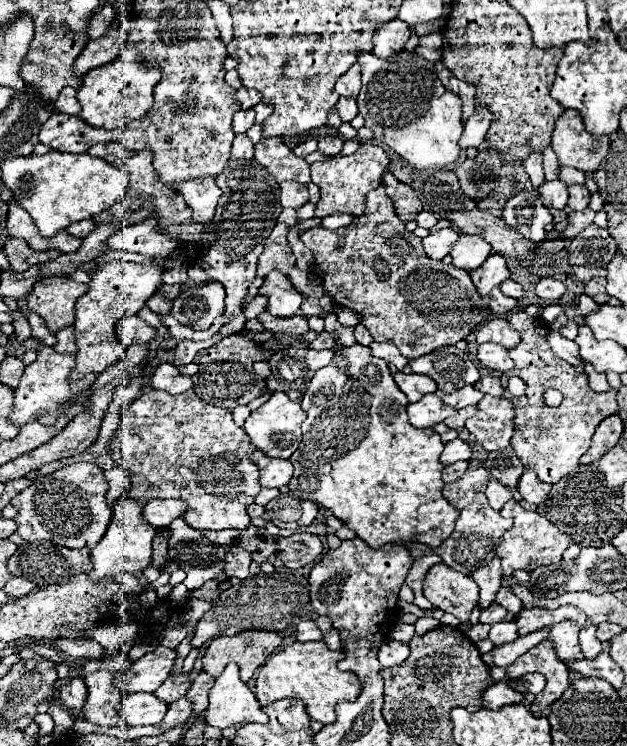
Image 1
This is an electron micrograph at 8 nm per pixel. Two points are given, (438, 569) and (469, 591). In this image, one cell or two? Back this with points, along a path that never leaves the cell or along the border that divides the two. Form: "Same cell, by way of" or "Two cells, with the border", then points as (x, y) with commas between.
Same cell, by way of (458, 580)

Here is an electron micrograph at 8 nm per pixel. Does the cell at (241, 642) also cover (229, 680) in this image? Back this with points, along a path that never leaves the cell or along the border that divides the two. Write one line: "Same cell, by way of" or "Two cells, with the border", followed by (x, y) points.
Two cells, with the border (216, 679), (217, 676), (221, 675), (221, 672), (223, 672), (229, 662), (235, 662), (239, 667), (241, 680), (247, 683)

